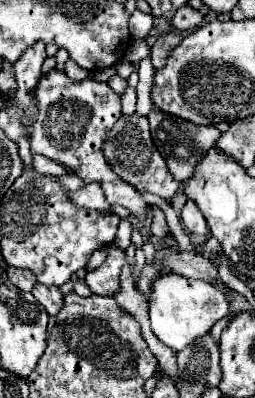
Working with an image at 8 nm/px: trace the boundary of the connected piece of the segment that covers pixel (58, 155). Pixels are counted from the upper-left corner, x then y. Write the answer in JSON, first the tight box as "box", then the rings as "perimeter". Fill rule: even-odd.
{"box":[32,67,148,223],"perimeter":[[[56,67],[48,73],[42,73],[40,83],[36,85],[36,105],[38,115],[36,123],[32,123],[32,153],[44,155],[56,163],[62,163],[78,175],[84,183],[100,183],[102,191],[106,195],[106,201],[110,205],[118,203],[130,211],[132,217],[136,217],[140,223],[148,215],[148,205],[142,199],[142,195],[128,183],[124,183],[118,175],[114,175],[102,155],[102,145],[108,129],[120,119],[120,95],[114,93],[108,83],[84,79],[84,81],[72,81],[68,75],[58,71]]]}

